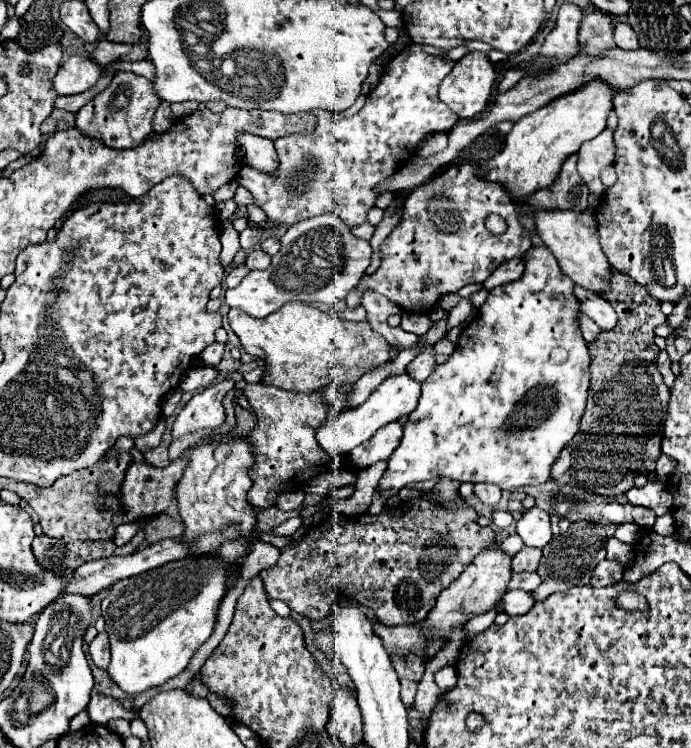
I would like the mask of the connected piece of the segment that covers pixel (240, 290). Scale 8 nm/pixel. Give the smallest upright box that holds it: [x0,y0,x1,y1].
[224,214,372,318]

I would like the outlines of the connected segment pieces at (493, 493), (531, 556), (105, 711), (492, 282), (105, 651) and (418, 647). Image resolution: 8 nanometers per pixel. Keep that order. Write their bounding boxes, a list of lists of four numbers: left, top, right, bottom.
[[474,484,502,506],[512,546,540,572],[86,690,138,725],[482,258,524,290],[88,632,110,670],[372,622,424,656]]

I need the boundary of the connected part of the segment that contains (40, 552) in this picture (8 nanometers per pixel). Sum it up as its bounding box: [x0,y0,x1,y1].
[32,536,116,572]

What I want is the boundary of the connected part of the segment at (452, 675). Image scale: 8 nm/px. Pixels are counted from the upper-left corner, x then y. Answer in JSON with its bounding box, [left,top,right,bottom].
[434,666,456,692]

